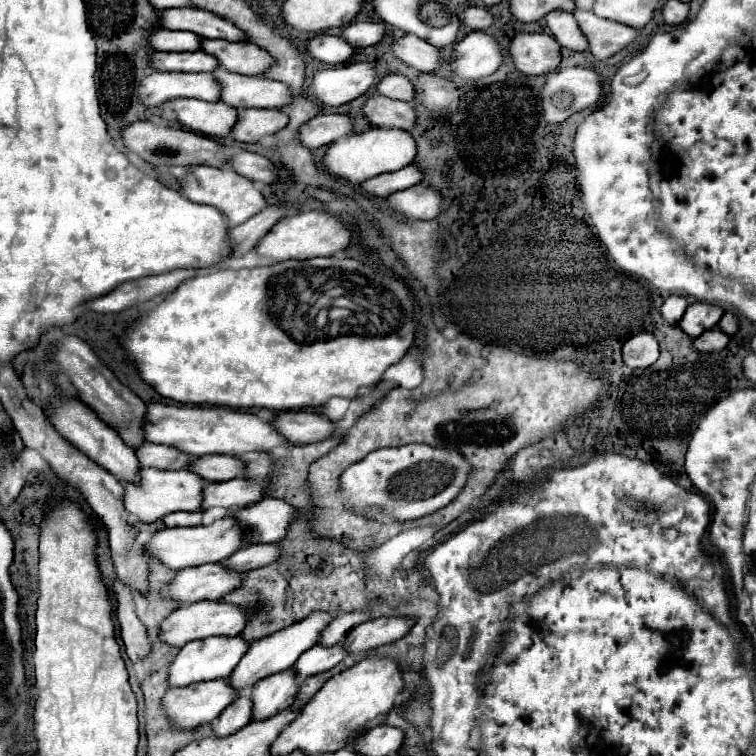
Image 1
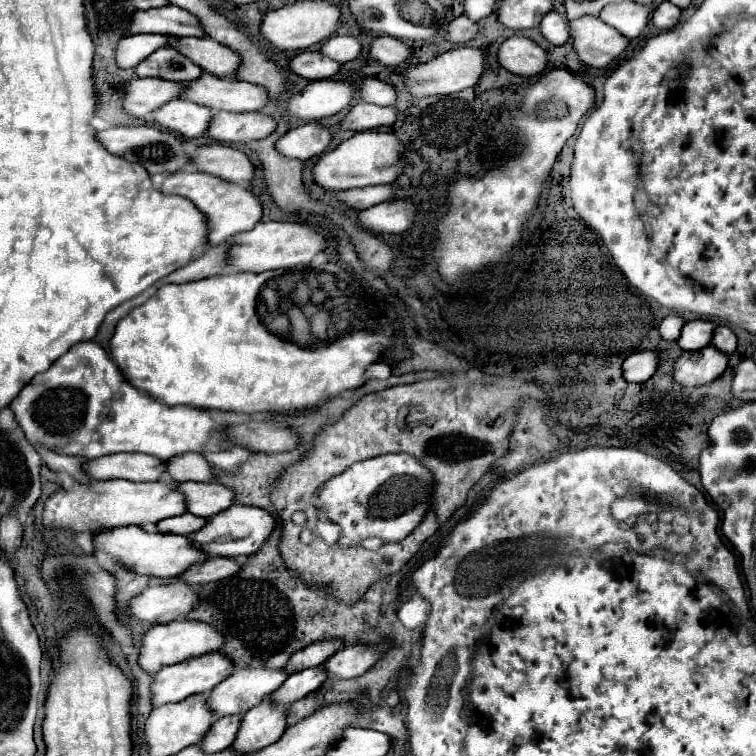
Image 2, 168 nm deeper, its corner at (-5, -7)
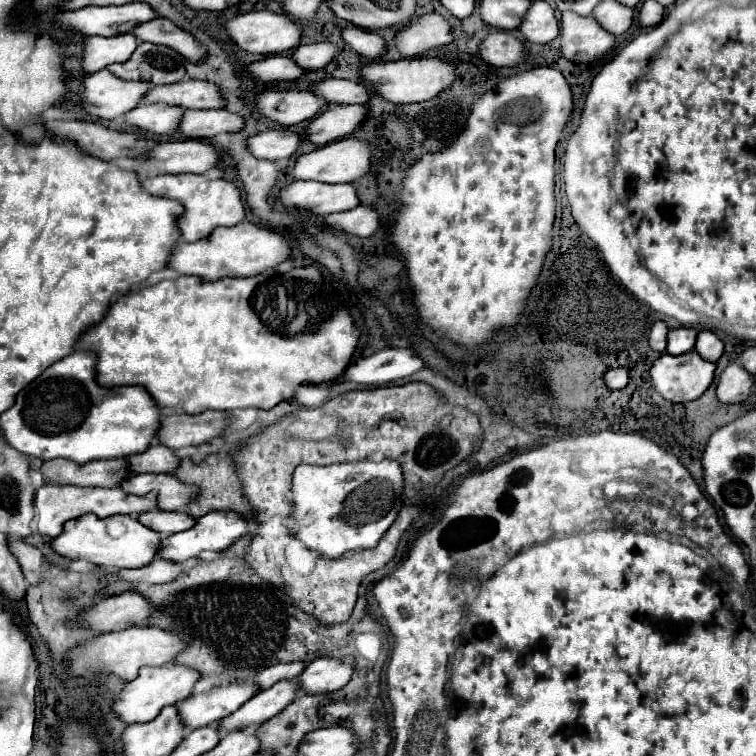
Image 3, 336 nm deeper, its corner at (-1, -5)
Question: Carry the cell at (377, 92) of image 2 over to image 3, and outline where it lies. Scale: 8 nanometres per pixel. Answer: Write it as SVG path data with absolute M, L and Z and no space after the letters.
M323 80L313 86L313 92L325 98L329 104L367 104L369 100L355 98L371 98L371 92L361 80Z

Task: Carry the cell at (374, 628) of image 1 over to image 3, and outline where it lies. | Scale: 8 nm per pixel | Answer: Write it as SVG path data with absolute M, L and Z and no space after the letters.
M317 658L315 662L305 666L303 674L299 676L299 684L307 694L335 692L351 680L353 672L355 664L341 658Z

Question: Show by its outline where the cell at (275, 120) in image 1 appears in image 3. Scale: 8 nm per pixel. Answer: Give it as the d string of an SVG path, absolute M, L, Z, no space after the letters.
M185 110L179 132L187 138L211 138L221 132L239 132L245 126L245 118L229 110Z

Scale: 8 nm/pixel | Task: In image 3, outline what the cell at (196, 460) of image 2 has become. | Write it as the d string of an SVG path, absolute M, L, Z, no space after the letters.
M153 444L147 448L147 452L141 452L141 454L135 454L135 458L129 458L129 462L135 474L141 474L141 472L173 474L179 468L181 458L175 454L175 450L163 444Z

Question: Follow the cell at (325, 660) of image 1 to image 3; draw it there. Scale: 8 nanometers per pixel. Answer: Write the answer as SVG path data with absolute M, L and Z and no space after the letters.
M295 678L281 680L281 682L273 684L271 688L261 690L255 698L245 702L241 706L241 710L237 710L235 714L221 720L221 734L241 730L241 728L259 726L259 724L267 722L267 718L273 718L287 704L291 704L295 700L295 696L299 694L299 690L301 690L299 680L295 680Z

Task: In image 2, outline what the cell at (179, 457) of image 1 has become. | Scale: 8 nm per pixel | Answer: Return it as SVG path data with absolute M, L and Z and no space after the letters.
M119 453L101 456L99 460L87 460L83 464L85 474L91 480L161 480L165 474L165 464L143 453Z

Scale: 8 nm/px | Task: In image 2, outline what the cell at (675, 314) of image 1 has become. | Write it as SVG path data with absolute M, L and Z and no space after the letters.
M669 314L661 326L659 326L659 334L663 340L667 342L677 342L679 340L679 334L681 334L681 328L683 328L683 318L677 316L677 314Z

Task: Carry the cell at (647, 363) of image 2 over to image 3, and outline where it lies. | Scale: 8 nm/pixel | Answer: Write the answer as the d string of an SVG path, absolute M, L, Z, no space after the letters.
M613 368L605 374L605 384L611 388L611 390L619 390L619 388L625 388L629 382L629 372L627 368Z

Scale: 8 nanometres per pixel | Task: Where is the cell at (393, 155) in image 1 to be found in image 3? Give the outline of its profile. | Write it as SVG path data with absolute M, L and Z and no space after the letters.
M351 136L299 156L293 168L293 176L297 180L317 180L317 182L355 182L363 178L371 170L371 166L373 166L371 144L367 140Z

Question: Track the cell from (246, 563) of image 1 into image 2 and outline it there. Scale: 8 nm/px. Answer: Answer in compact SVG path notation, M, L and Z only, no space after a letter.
M215 556L211 560L205 560L203 564L195 564L195 568L187 568L187 572L183 572L183 576L179 576L179 580L193 584L193 586L199 586L203 582L207 584L213 580L229 578L237 572L239 572L239 566L231 558Z

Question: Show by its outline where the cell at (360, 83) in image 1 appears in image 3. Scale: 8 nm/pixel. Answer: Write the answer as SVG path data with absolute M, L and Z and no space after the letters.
M269 90L257 96L257 108L263 116L281 126L293 126L311 120L321 112L323 98L311 90Z

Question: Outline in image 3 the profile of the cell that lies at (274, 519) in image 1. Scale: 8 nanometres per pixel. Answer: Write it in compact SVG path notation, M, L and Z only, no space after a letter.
M215 510L199 518L191 530L163 538L163 550L159 550L159 556L173 562L183 562L183 560L199 558L201 552L223 552L231 544L235 544L241 536L245 536L249 530L251 530L251 524L241 514L233 510Z

